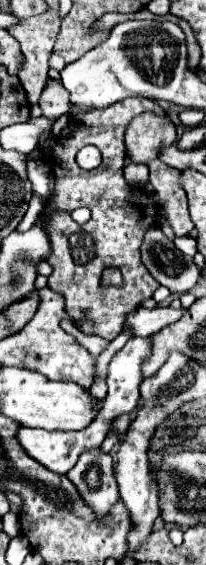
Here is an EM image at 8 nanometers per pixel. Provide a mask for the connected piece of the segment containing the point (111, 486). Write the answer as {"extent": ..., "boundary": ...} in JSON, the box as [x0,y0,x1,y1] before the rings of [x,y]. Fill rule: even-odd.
{"extent":[67,448,119,516],"boundary":[[[101,448],[85,450],[77,464],[67,472],[67,478],[73,480],[83,500],[97,512],[105,516],[109,508],[119,500],[119,486],[113,474],[111,454],[101,452]]]}

